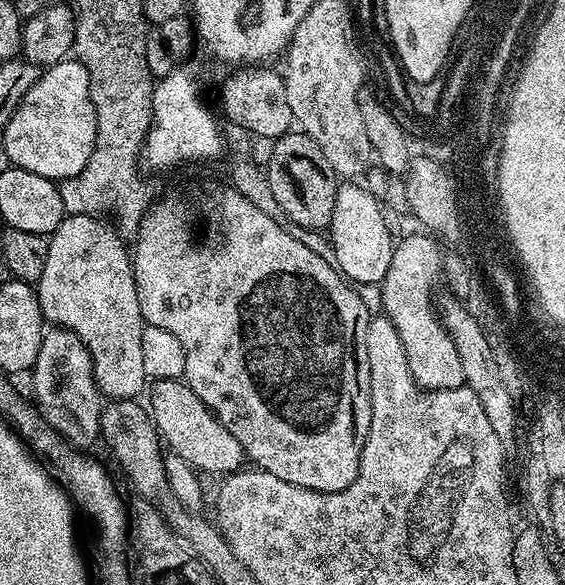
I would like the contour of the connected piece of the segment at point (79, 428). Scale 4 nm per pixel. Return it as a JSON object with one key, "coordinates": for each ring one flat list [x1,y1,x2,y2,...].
{"coordinates":[[51,327,43,331,40,354,36,354,32,369,33,376,32,399,38,406,38,412,58,431,58,435,79,450,90,450,94,443,99,443,104,397,98,391,90,352,79,336,66,328]]}

